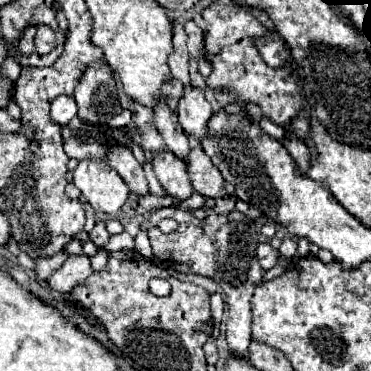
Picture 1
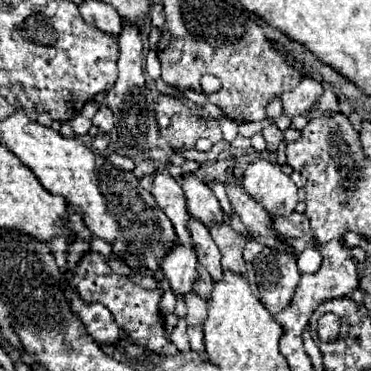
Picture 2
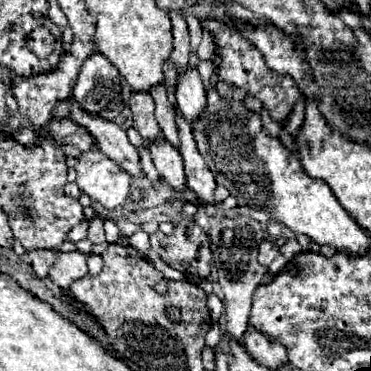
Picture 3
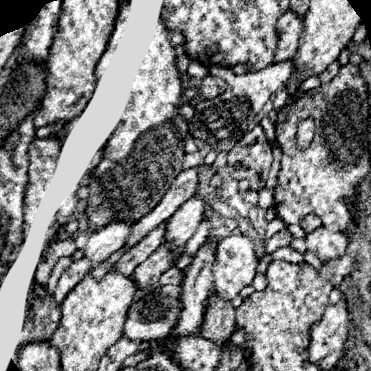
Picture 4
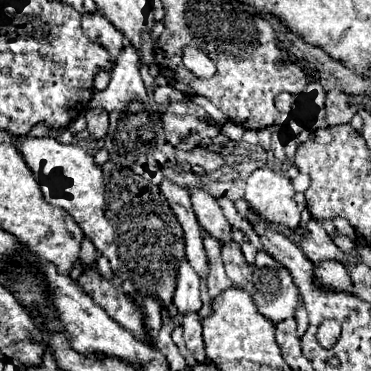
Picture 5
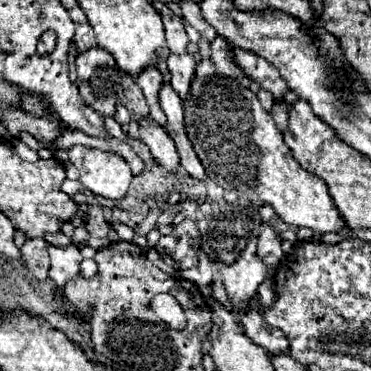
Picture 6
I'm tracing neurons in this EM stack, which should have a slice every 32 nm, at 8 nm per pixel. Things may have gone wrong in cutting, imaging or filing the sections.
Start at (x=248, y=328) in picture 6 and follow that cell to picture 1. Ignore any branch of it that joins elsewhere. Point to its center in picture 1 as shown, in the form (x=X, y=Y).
(x=271, y=361)

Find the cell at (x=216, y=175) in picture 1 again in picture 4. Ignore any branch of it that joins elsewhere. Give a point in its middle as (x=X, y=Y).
(x=184, y=186)

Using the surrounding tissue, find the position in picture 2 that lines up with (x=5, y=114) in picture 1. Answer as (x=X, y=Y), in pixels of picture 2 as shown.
(x=367, y=254)

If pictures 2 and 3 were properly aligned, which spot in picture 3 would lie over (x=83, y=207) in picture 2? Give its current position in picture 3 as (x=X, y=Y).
(x=288, y=168)

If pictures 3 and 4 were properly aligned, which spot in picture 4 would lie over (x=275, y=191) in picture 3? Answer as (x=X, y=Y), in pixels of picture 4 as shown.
(x=158, y=115)

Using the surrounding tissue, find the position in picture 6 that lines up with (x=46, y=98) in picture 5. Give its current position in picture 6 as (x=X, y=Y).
(x=324, y=272)

